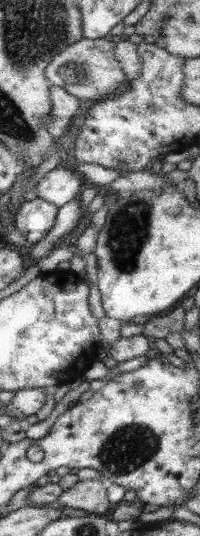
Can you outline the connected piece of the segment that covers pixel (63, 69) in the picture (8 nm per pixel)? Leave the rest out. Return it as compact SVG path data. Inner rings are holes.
M84 37L56 55L47 66L45 75L52 85L63 88L80 100L101 100L108 95L111 96L119 87L125 85L125 81L129 80L122 70L121 62L115 57L115 46L115 42L105 38Z

